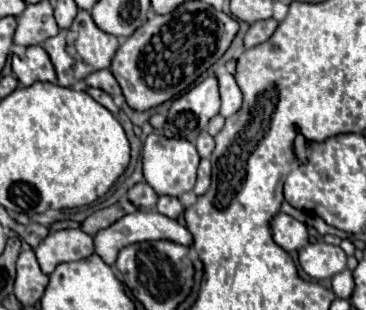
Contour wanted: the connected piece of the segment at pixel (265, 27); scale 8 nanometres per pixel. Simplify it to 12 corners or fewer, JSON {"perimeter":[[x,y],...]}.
{"perimeter":[[274,18],[254,22],[244,46],[266,42],[278,28]]}

